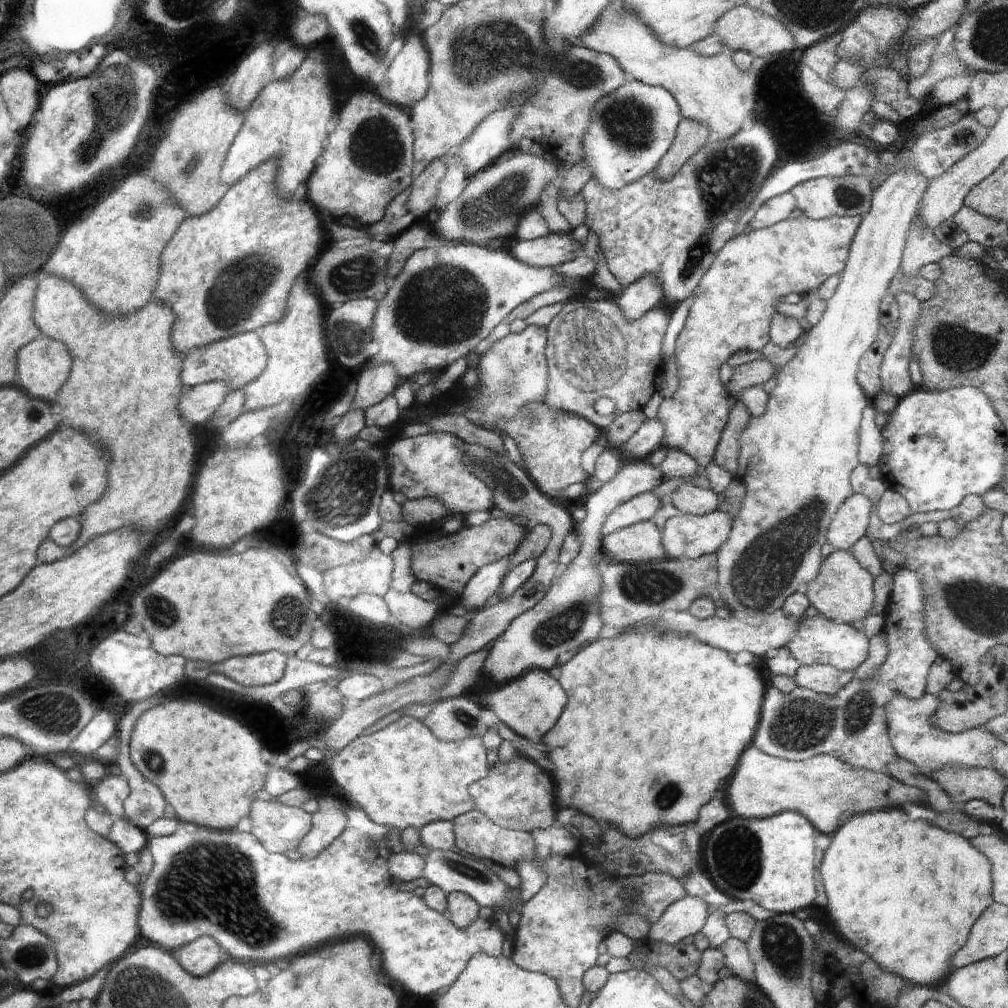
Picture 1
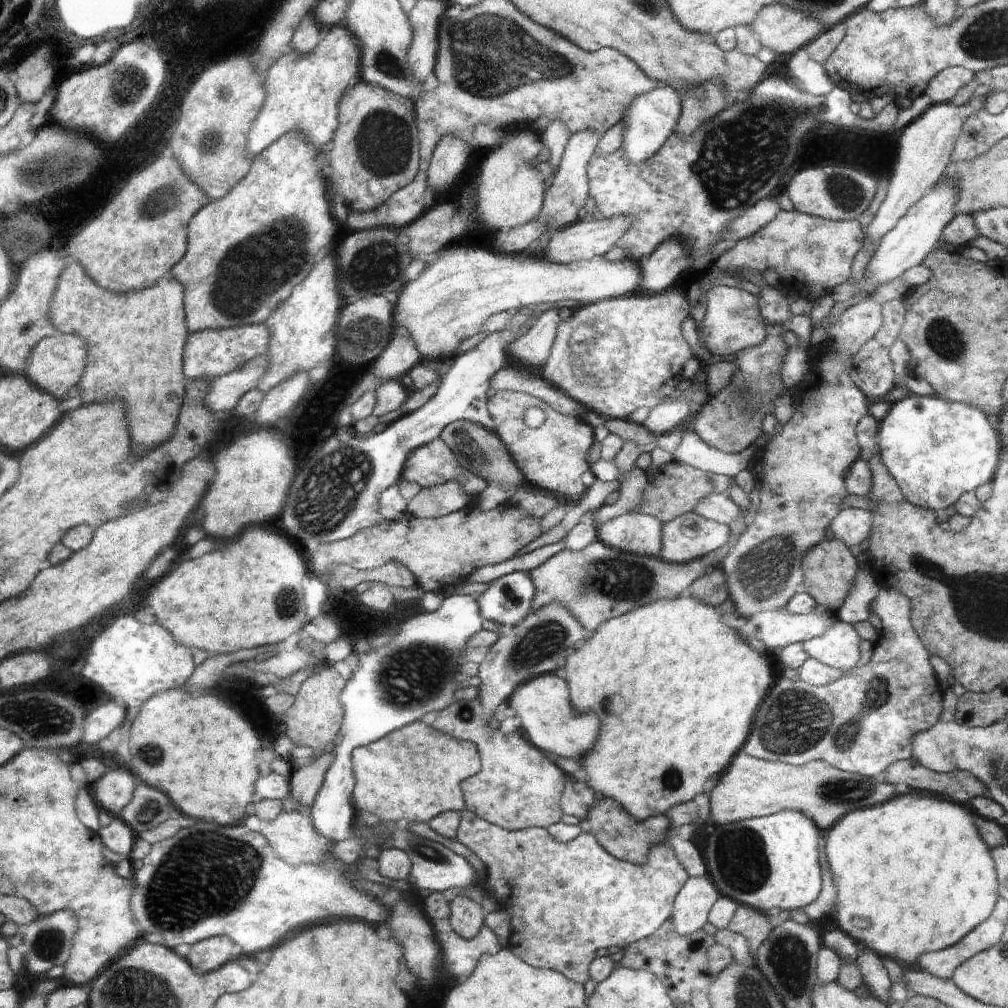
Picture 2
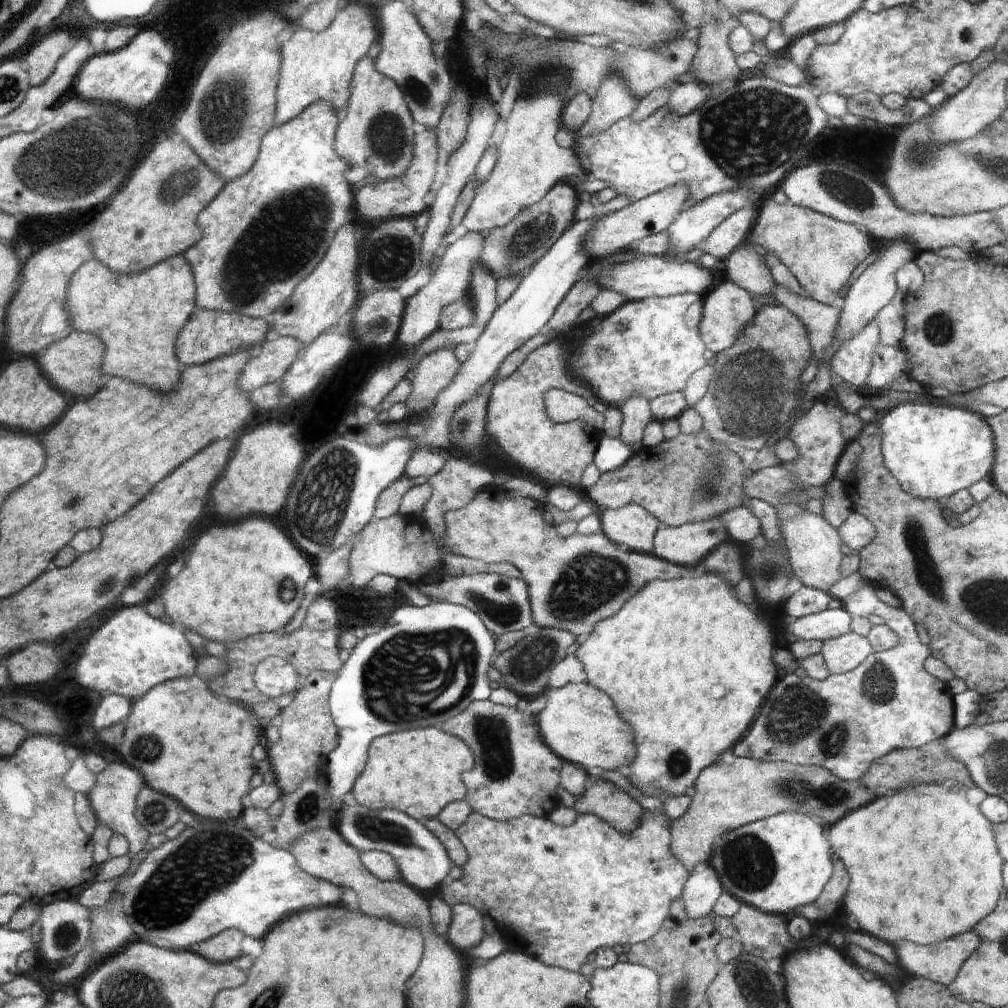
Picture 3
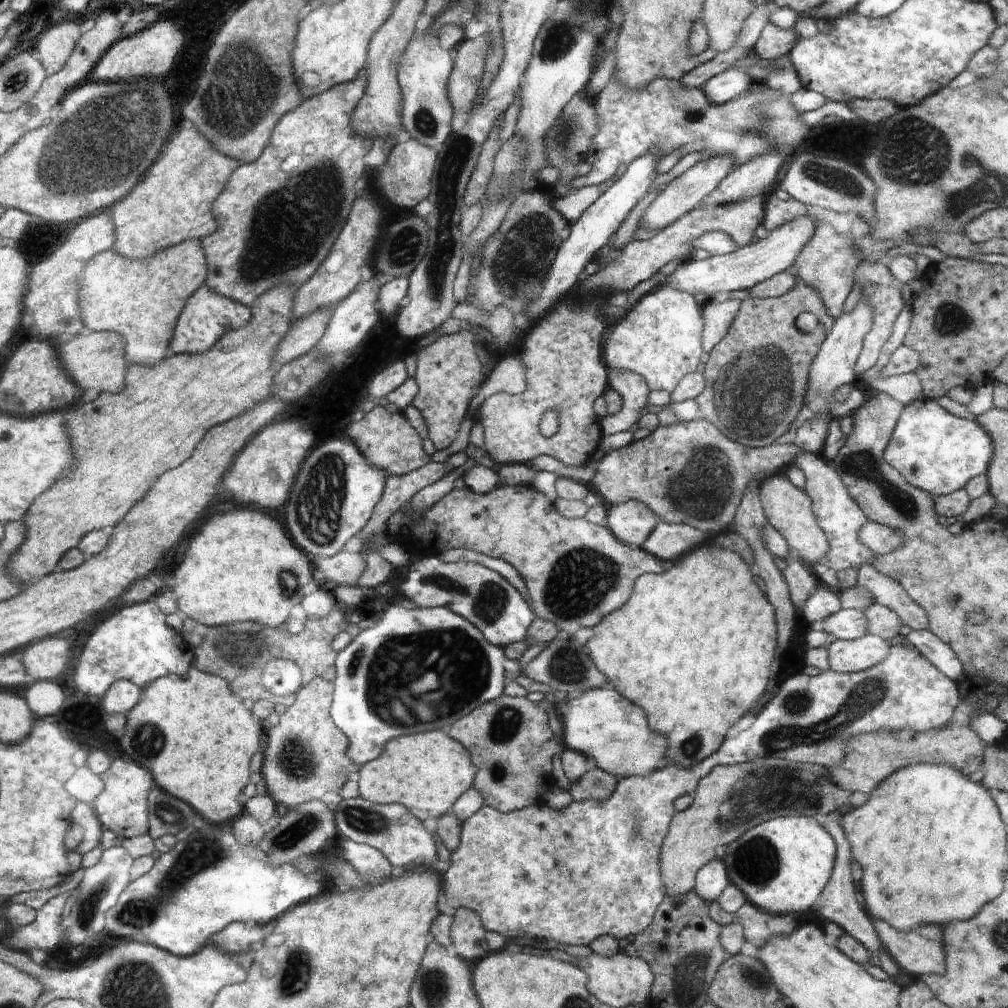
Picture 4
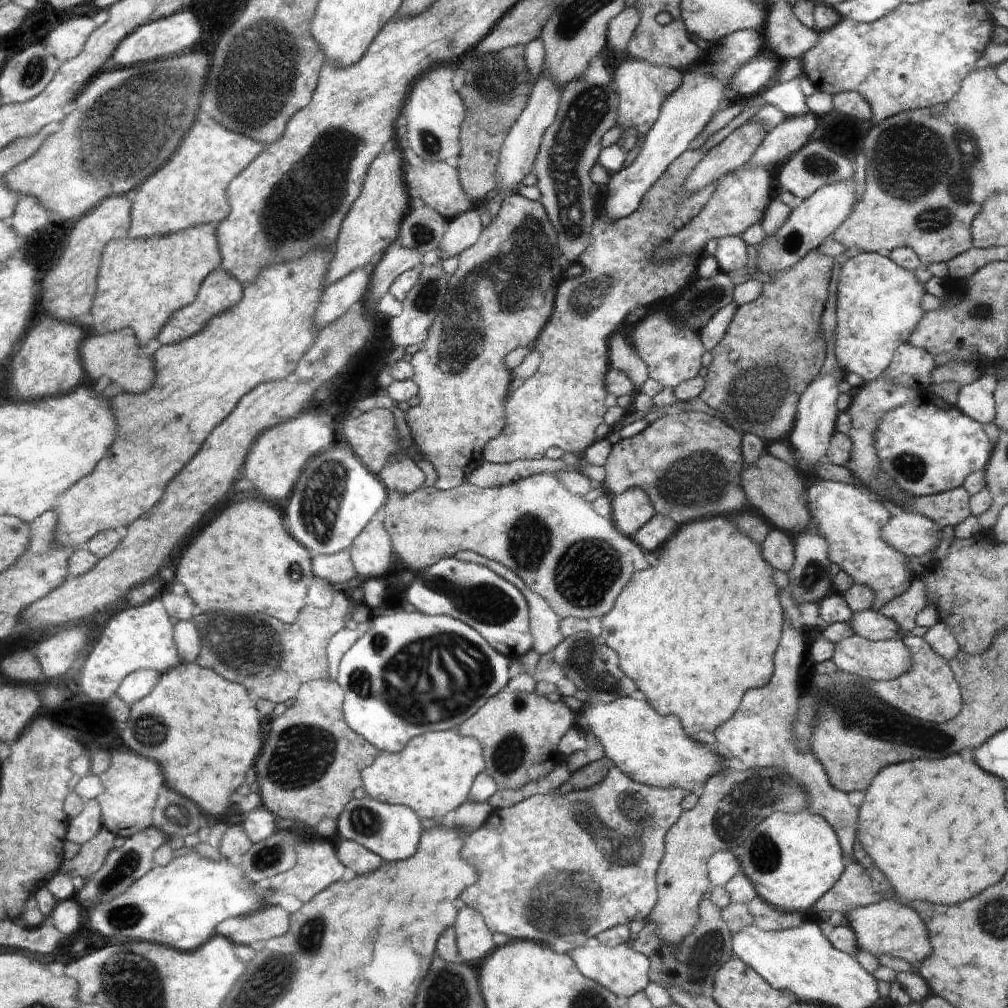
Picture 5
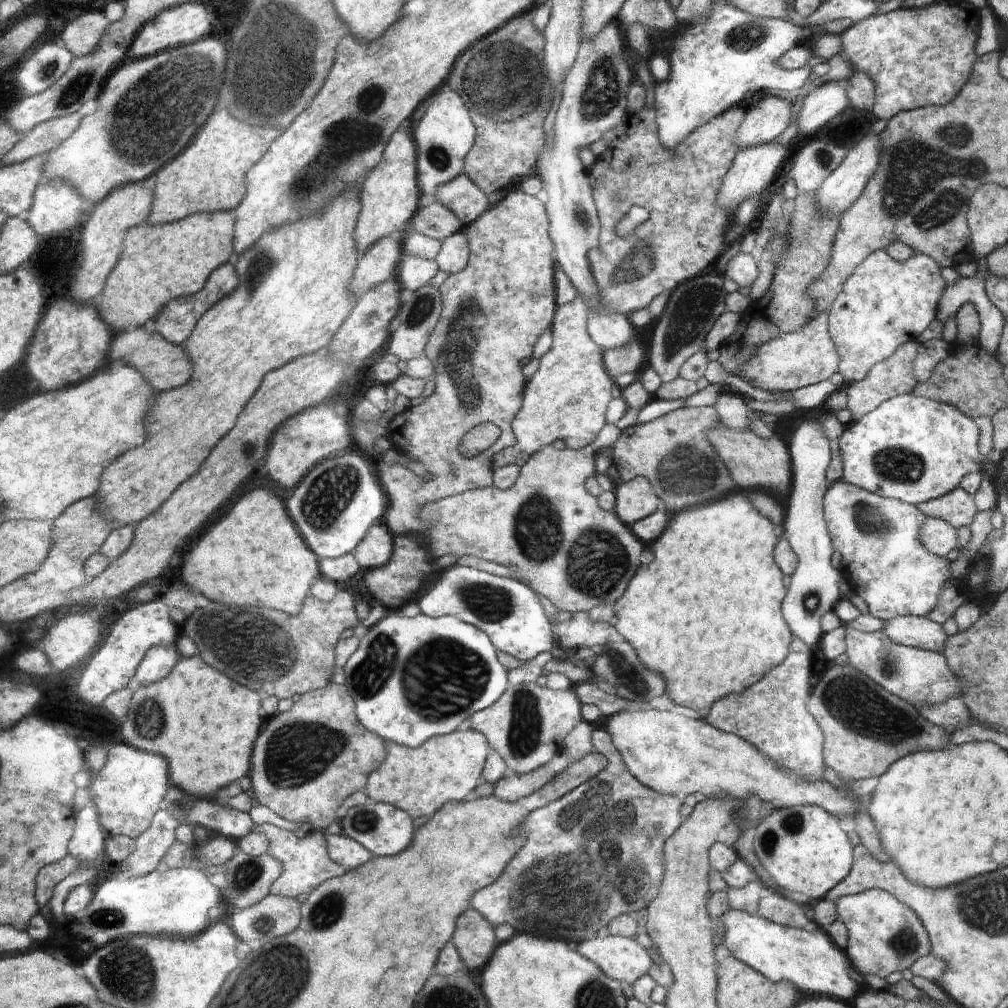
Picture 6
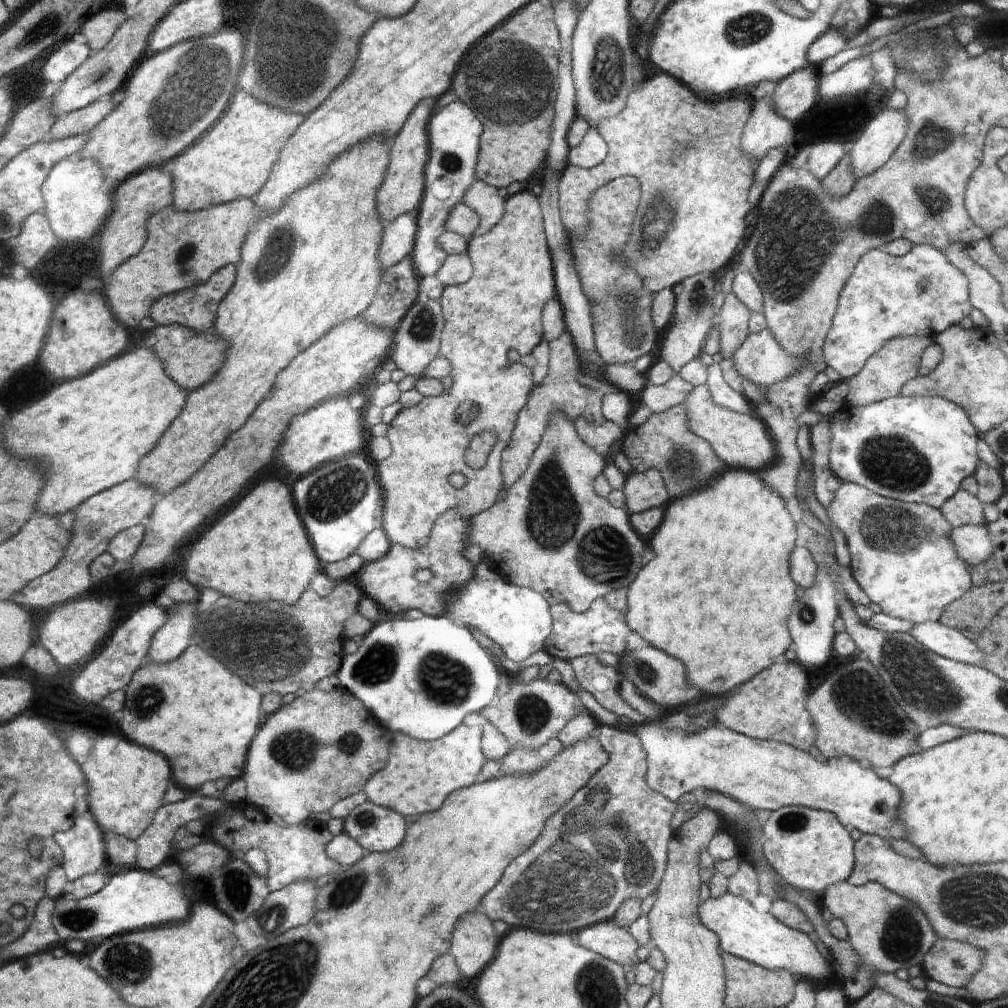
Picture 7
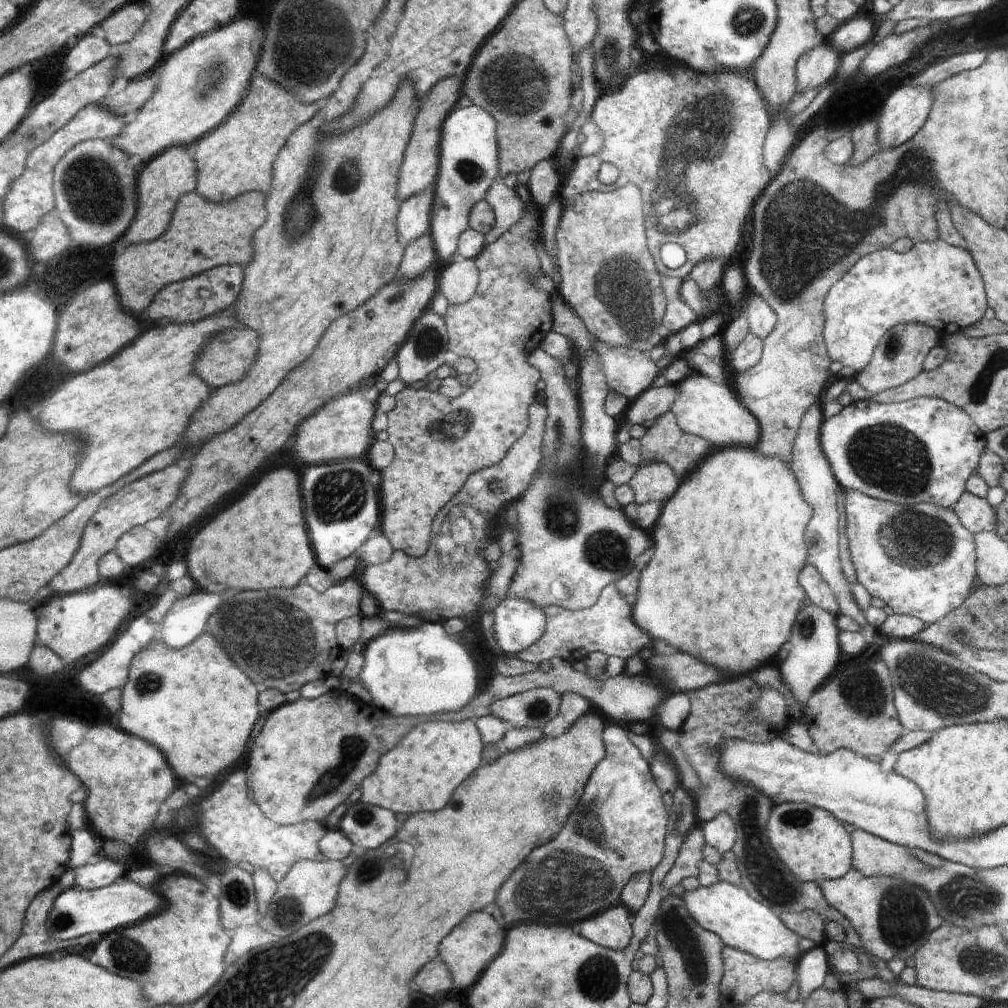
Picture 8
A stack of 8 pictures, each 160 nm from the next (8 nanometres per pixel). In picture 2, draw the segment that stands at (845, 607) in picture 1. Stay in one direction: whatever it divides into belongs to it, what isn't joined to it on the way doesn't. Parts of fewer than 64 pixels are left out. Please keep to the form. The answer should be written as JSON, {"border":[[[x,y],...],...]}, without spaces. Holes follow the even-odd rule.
{"border":[[[822,537],[821,541],[814,545],[802,560],[803,592],[808,593],[817,604],[826,606],[829,612],[836,612],[846,601],[847,594],[851,592],[851,586],[855,581],[856,573],[860,566],[851,548],[842,539]]]}

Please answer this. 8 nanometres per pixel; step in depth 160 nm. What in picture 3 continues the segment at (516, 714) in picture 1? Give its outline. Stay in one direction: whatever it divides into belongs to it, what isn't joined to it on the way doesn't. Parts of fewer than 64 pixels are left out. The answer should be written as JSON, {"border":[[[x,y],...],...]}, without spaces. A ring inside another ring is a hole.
{"border":[[[582,682],[568,683],[559,689],[552,689],[542,694],[547,698],[546,707],[537,714],[540,723],[541,734],[547,745],[560,758],[566,762],[576,763],[585,770],[600,766],[602,770],[622,770],[622,766],[630,766],[636,758],[636,746],[634,746],[634,732],[628,722],[624,722],[618,712],[612,712],[612,700],[598,688]]]}

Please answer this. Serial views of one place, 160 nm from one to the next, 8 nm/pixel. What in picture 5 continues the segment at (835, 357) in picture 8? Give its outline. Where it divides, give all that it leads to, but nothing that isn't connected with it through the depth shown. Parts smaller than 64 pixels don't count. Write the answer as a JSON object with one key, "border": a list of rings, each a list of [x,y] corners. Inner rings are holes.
{"border":[[[877,252],[857,254],[842,264],[837,286],[837,325],[833,334],[835,356],[846,373],[862,376],[864,384],[884,374],[898,346],[909,342],[923,320],[925,284],[912,270]]]}

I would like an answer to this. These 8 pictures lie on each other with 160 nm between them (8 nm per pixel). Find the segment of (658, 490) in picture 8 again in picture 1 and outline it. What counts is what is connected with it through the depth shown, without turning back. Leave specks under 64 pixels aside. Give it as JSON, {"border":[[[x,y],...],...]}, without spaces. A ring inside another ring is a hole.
{"border":[[[640,521],[603,536],[601,546],[611,559],[647,563],[664,559],[660,532],[650,521]]]}

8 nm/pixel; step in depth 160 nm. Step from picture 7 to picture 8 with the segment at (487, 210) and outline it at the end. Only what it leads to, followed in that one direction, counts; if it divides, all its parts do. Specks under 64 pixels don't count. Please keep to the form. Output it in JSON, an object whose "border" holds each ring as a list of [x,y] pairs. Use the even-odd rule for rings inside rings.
{"border":[[[501,180],[495,181],[488,188],[484,202],[494,212],[494,224],[486,234],[483,234],[484,242],[491,244],[496,242],[496,238],[500,238],[508,228],[514,226],[522,218],[524,206],[522,206],[522,200],[518,198],[515,190],[507,188]]]}

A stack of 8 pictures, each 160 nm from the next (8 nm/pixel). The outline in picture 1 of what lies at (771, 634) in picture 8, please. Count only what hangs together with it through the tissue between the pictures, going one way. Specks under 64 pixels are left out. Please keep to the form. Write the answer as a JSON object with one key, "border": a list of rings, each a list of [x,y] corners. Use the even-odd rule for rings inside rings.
{"border":[[[636,628],[624,634],[618,634],[616,638],[600,640],[584,650],[579,650],[573,658],[561,667],[561,685],[572,696],[574,692],[580,696],[568,698],[568,710],[564,710],[564,718],[560,716],[557,724],[548,734],[546,746],[550,748],[550,760],[556,766],[556,776],[560,782],[560,790],[564,796],[560,796],[562,807],[572,807],[581,813],[596,816],[596,820],[602,821],[608,826],[614,825],[629,837],[638,838],[645,835],[650,829],[663,826],[674,827],[676,825],[692,824],[698,816],[698,810],[710,802],[712,792],[718,788],[722,780],[726,780],[734,770],[734,756],[736,762],[740,760],[740,754],[750,746],[750,738],[754,734],[754,726],[760,718],[760,706],[764,698],[764,682],[760,674],[756,672],[754,664],[744,666],[736,664],[734,658],[720,648],[714,648],[710,644],[700,642],[692,634],[676,634],[676,632],[660,632],[656,628]]]}

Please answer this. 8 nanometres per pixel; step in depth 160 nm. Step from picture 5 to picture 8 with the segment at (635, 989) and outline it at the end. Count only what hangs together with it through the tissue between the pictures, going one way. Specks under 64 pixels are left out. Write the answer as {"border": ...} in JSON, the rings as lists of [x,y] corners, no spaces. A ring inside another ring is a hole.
{"border":[[[612,906],[580,924],[580,934],[608,950],[626,950],[632,937],[630,914],[624,906]]]}

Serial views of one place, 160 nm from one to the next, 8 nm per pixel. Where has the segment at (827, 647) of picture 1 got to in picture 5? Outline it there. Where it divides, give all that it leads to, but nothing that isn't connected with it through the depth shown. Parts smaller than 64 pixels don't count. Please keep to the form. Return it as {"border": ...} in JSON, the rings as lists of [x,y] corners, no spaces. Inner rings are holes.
{"border":[[[854,634],[835,643],[831,660],[834,661],[838,670],[858,675],[868,681],[891,681],[913,670],[913,654],[900,638],[889,641],[873,641]]]}

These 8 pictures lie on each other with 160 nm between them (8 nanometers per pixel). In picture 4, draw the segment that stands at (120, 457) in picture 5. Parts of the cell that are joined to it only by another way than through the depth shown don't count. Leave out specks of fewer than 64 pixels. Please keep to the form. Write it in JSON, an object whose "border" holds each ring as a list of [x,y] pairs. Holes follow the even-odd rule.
{"border":[[[288,283],[275,286],[273,289],[268,289],[267,292],[264,293],[263,296],[258,297],[251,306],[251,320],[244,326],[229,330],[210,350],[202,354],[175,353],[175,355],[165,358],[165,361],[155,365],[143,365],[142,363],[130,364],[127,372],[129,385],[124,392],[102,392],[100,396],[91,403],[77,404],[72,410],[70,418],[74,416],[74,418],[72,418],[72,438],[74,438],[74,442],[76,442],[76,450],[80,450],[80,466],[76,468],[76,474],[72,474],[72,478],[68,478],[68,482],[60,482],[60,486],[56,486],[56,490],[50,490],[48,494],[44,494],[44,498],[40,498],[40,502],[36,502],[36,510],[32,510],[32,514],[28,514],[30,538],[28,538],[28,542],[25,543],[23,549],[13,557],[11,567],[15,575],[22,577],[25,581],[35,582],[36,580],[45,578],[54,573],[56,566],[63,561],[63,558],[67,556],[68,552],[80,546],[80,543],[87,534],[100,529],[111,530],[117,527],[124,518],[128,516],[128,512],[130,512],[142,498],[146,498],[146,494],[154,488],[156,480],[158,480],[164,472],[182,466],[188,458],[194,456],[198,444],[204,440],[204,436],[206,436],[210,430],[214,429],[218,424],[224,424],[225,422],[231,421],[232,418],[236,418],[238,414],[246,412],[246,410],[248,410],[250,406],[254,406],[258,400],[262,400],[262,398],[266,398],[266,396],[268,396],[268,398],[272,396],[272,384],[278,370],[280,370],[275,356],[282,339],[286,336],[286,333],[290,330],[291,324],[294,322],[293,303],[295,302],[297,290],[299,290],[299,287],[296,285],[289,285]]]}

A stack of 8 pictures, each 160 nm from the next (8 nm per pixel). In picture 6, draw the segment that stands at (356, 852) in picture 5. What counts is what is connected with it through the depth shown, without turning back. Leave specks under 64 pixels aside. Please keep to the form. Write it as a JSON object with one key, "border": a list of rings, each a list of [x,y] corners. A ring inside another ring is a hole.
{"border":[[[328,834],[328,841],[332,842],[332,850],[330,850],[330,857],[342,866],[353,869],[360,865],[367,864],[372,860],[374,855],[362,846],[355,839],[351,839],[342,835],[332,836]]]}

